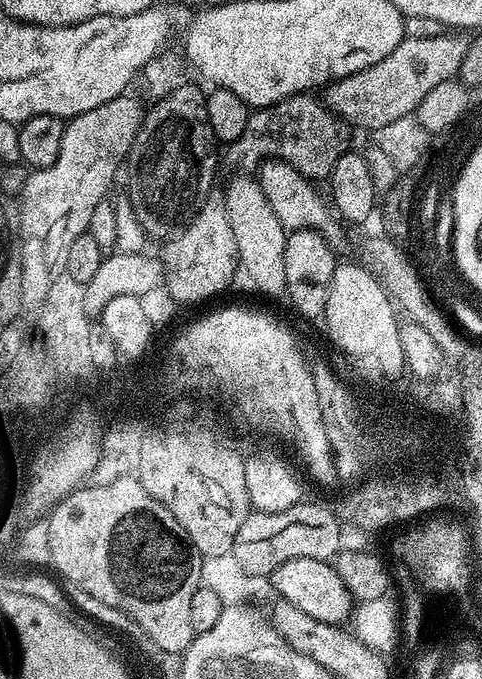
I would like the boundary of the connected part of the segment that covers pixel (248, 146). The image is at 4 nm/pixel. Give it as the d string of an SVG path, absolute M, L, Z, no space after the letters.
M312 94L288 96L274 106L255 109L246 122L246 130L242 130L242 138L227 145L229 162L241 164L244 167L241 169L252 170L266 160L280 160L299 170L312 182L327 181L334 170L334 162L338 162L340 155L349 147L350 128L314 97Z

